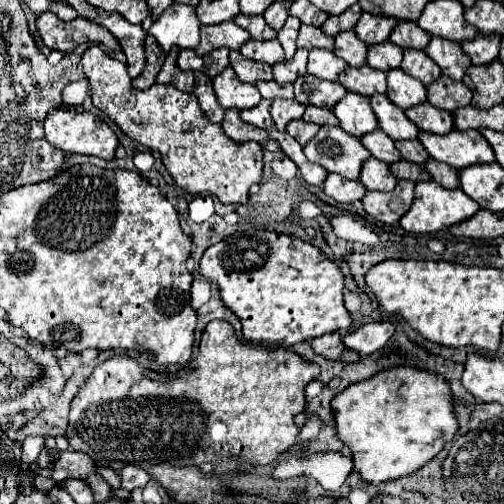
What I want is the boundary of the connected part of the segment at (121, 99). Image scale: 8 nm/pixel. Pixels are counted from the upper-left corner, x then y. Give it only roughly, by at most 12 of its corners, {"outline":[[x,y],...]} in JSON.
{"outline":[[93,45],[93,105],[159,153],[189,195],[247,203],[259,143],[235,143],[193,93],[133,89]]}

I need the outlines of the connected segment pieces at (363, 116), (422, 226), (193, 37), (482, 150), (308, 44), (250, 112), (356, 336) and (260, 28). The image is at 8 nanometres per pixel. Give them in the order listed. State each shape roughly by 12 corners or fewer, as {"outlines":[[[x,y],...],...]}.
{"outlines":[[[347,93],[335,107],[341,129],[363,137],[379,129],[369,99]],[[417,183],[399,223],[435,233],[471,219],[481,207],[461,189]],[[173,3],[149,29],[165,53],[195,49],[201,23]],[[421,131],[429,155],[465,169],[495,163],[479,131]],[[301,25],[297,47],[333,51],[333,37]],[[263,99],[257,107],[241,111],[247,123],[271,131],[275,123]],[[367,323],[345,333],[343,345],[361,355],[381,349],[391,323]],[[237,15],[235,23],[255,41],[275,39],[261,15]]]}

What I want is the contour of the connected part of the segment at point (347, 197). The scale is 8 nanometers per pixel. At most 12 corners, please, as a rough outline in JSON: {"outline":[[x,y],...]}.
{"outline":[[329,173],[323,189],[337,203],[353,203],[367,193],[361,181]]}

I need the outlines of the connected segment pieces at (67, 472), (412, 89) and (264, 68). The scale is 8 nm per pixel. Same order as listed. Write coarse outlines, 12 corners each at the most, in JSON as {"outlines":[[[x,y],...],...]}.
{"outlines":[[[67,449],[53,463],[53,481],[87,479],[97,465],[87,453]],[[387,73],[387,97],[403,111],[427,101],[423,83]],[[231,51],[231,67],[243,83],[273,79],[271,65]]]}

